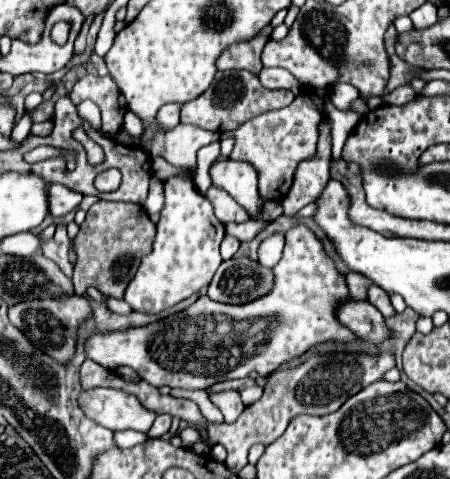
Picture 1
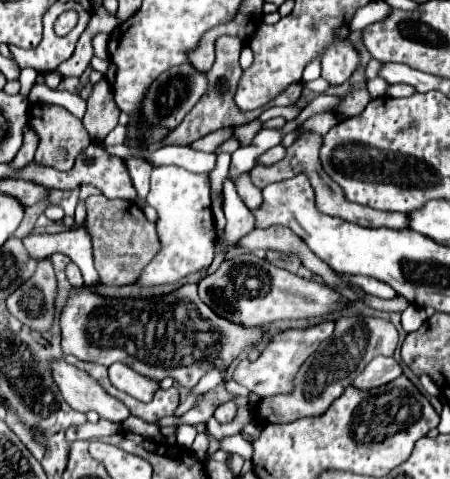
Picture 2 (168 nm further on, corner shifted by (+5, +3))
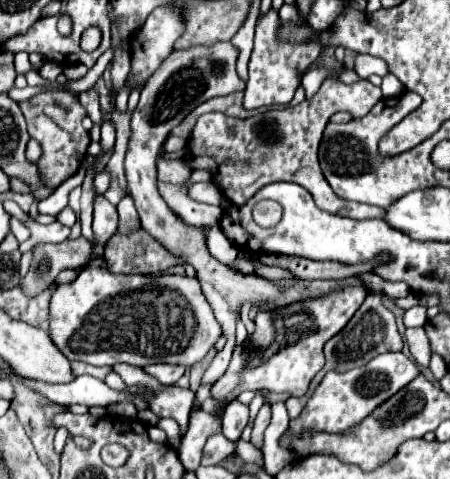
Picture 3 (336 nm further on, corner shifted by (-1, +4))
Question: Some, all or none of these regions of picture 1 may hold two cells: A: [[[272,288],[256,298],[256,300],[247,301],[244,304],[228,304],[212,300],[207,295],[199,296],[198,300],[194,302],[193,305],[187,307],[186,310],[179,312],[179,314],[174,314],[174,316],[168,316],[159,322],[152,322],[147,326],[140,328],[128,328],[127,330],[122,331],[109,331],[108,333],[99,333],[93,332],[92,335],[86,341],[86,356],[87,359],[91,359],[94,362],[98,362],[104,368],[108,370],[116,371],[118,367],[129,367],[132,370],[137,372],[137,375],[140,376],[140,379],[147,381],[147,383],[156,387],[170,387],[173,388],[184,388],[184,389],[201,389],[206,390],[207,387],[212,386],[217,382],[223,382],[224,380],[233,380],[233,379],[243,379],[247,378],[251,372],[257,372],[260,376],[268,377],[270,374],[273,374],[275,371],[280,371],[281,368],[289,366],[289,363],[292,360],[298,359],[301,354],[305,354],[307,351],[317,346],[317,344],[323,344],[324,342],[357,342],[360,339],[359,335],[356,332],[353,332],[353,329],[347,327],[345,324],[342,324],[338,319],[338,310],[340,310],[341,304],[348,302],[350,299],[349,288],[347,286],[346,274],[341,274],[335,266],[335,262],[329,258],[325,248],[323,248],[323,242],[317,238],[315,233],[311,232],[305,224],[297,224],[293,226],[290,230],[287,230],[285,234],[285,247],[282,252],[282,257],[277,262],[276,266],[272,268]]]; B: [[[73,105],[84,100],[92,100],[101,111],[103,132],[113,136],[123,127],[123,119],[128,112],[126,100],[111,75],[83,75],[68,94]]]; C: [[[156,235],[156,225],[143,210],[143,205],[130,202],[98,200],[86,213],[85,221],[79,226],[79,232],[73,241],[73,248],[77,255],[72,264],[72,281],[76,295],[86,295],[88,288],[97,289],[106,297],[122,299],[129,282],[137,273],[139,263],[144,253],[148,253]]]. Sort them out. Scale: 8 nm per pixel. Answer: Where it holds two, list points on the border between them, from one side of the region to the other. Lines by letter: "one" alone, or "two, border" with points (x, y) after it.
A: one
B: one
C: one

